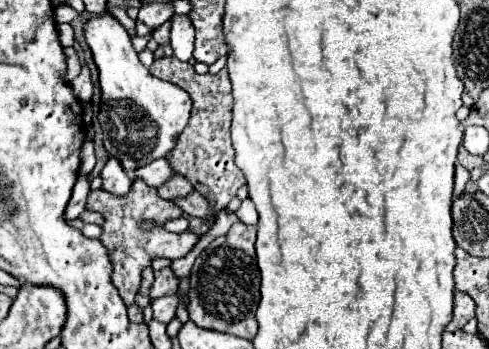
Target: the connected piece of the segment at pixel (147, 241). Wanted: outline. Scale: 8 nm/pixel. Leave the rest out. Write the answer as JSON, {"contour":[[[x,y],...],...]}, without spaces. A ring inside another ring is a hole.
{"contour":[[[142,180],[134,182],[128,196],[118,198],[112,196],[104,190],[90,190],[88,200],[86,200],[86,208],[100,212],[104,216],[104,226],[102,226],[102,234],[100,234],[100,242],[106,246],[110,260],[112,260],[112,282],[114,288],[118,290],[118,294],[122,296],[126,308],[128,308],[128,316],[132,322],[142,324],[142,310],[136,306],[134,296],[138,292],[140,286],[140,272],[150,266],[150,262],[154,258],[168,258],[168,260],[176,260],[176,258],[184,258],[200,240],[200,236],[192,234],[192,232],[184,232],[184,234],[172,234],[166,232],[164,226],[158,222],[158,208],[160,202],[170,202],[170,200],[162,200],[156,192],[156,188],[146,186]],[[144,220],[154,220],[154,226],[150,230],[142,230],[142,222]]]}

